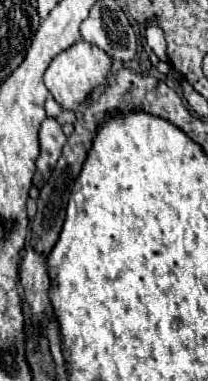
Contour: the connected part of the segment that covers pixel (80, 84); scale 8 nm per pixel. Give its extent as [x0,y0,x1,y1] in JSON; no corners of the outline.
[45,40,111,112]

